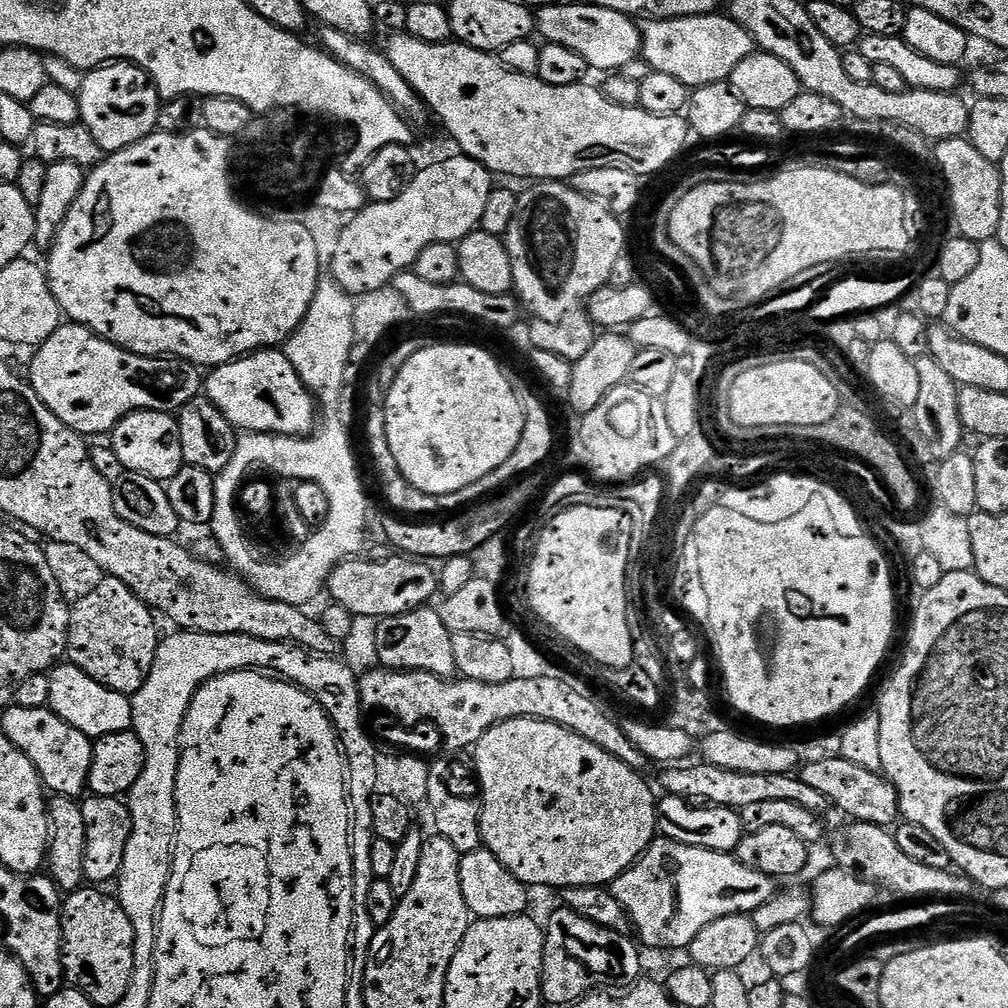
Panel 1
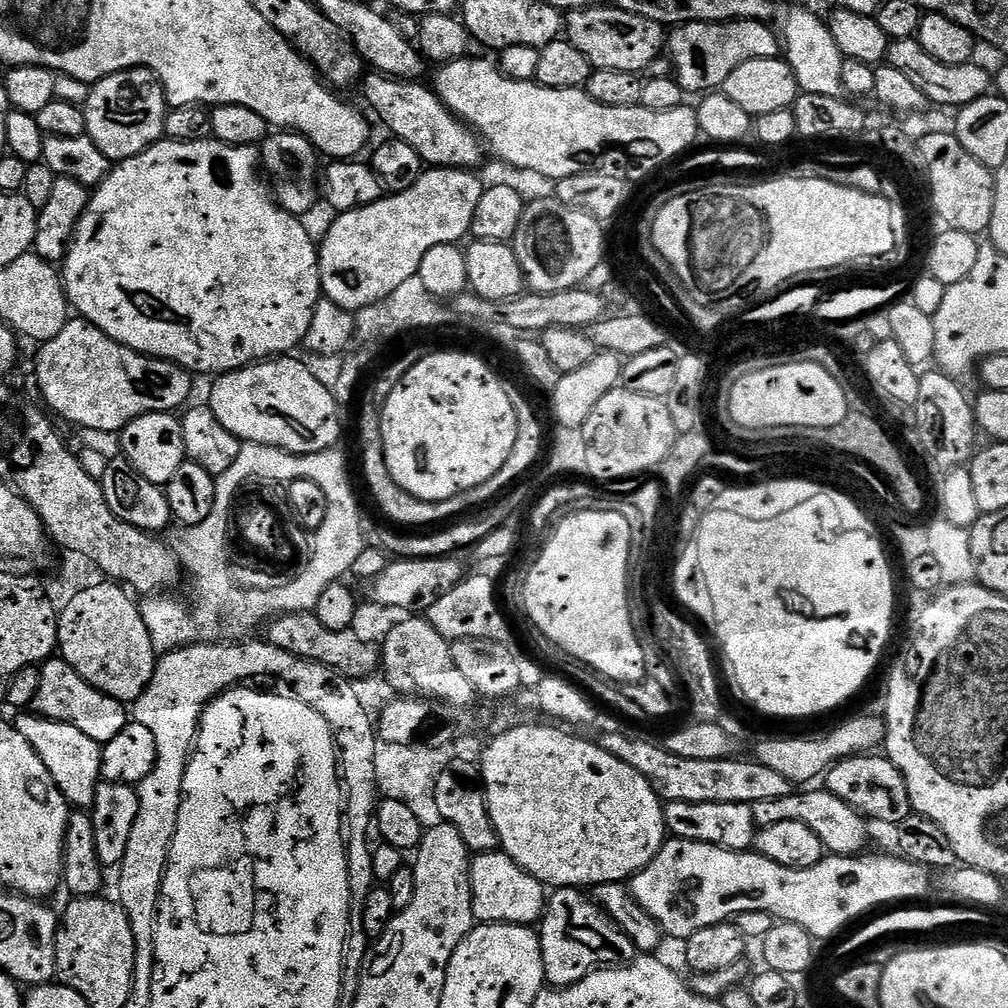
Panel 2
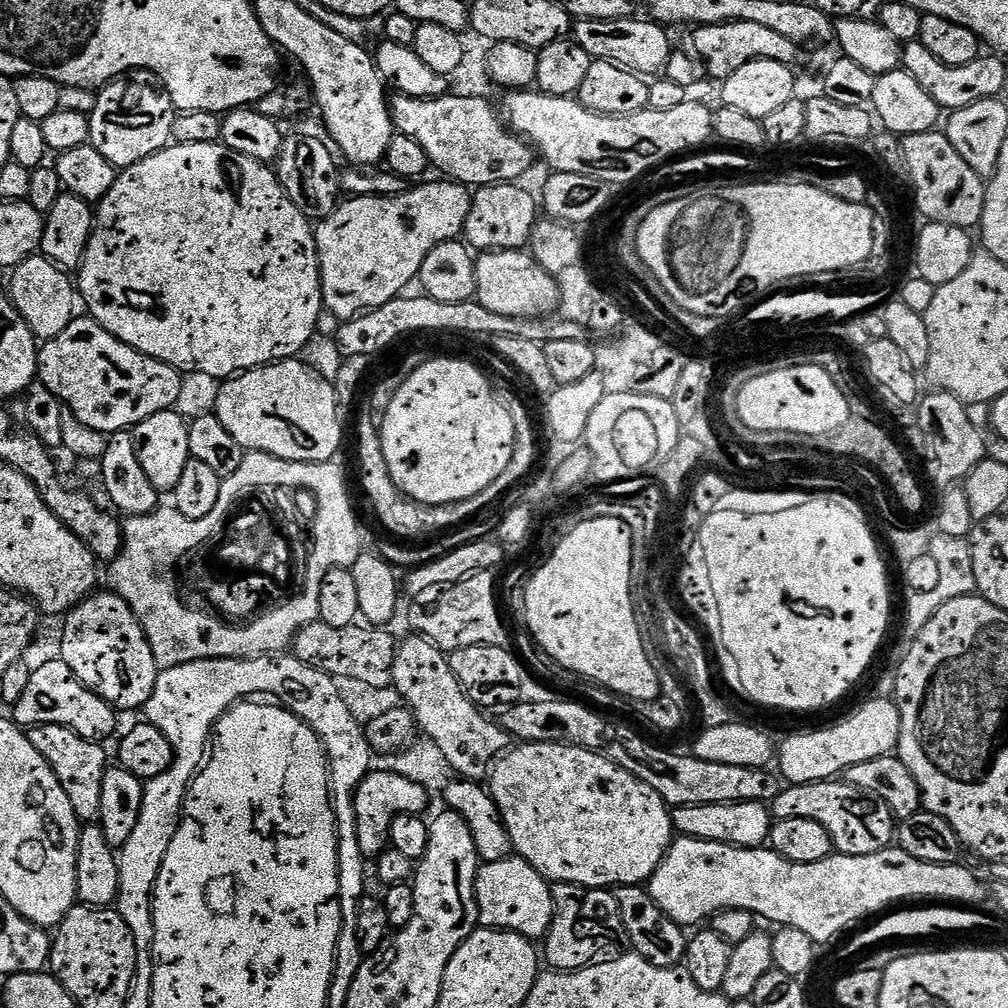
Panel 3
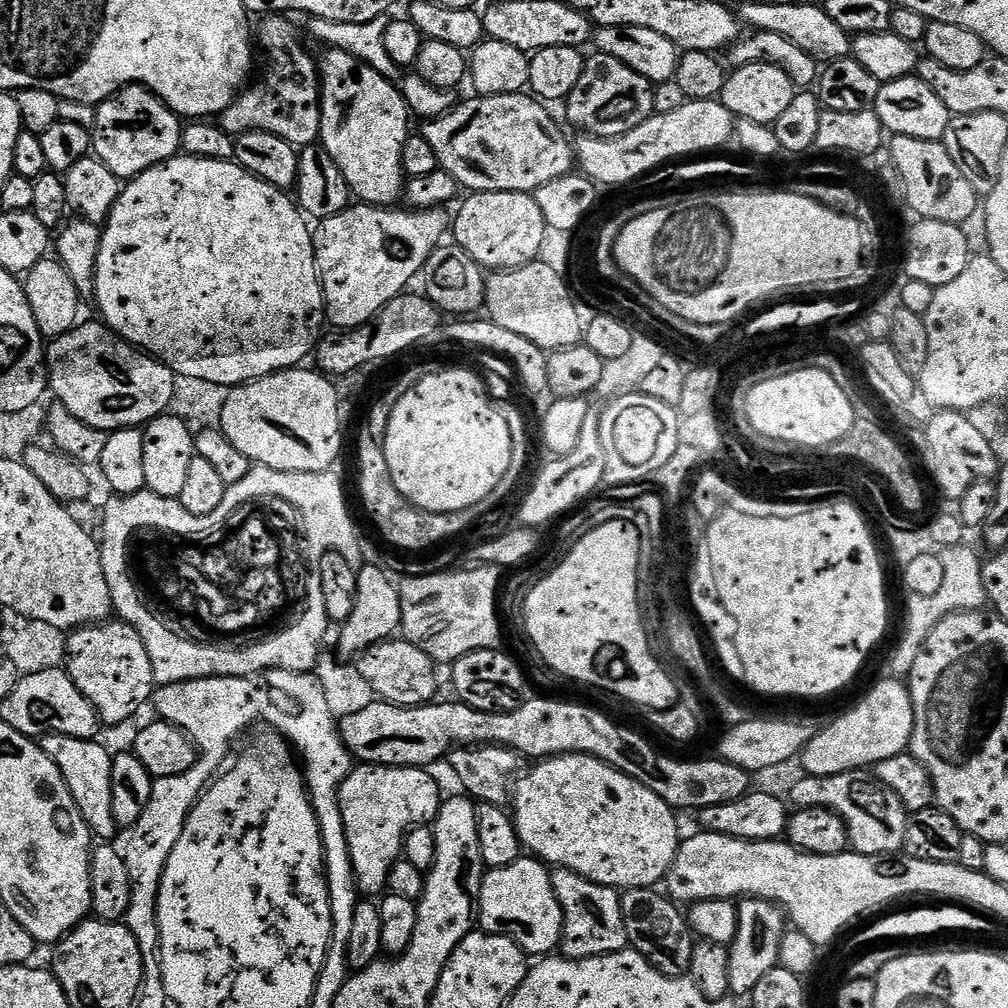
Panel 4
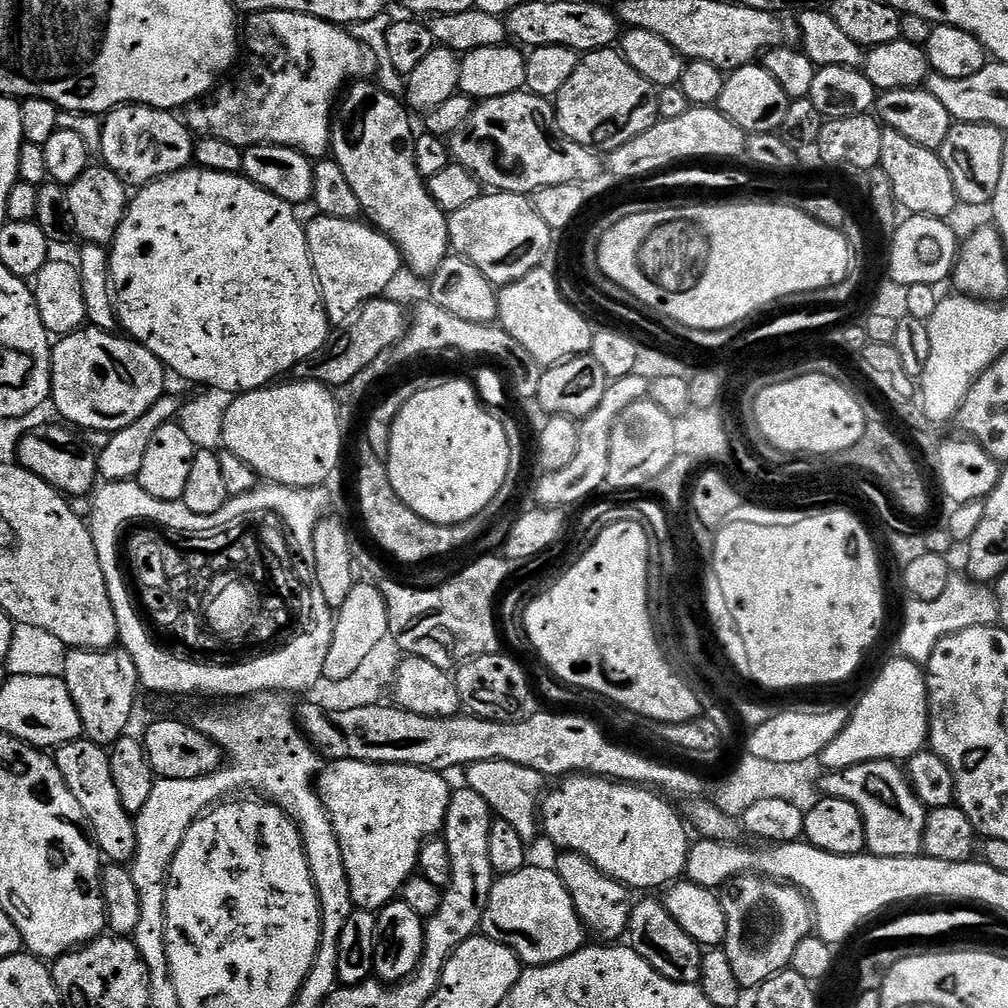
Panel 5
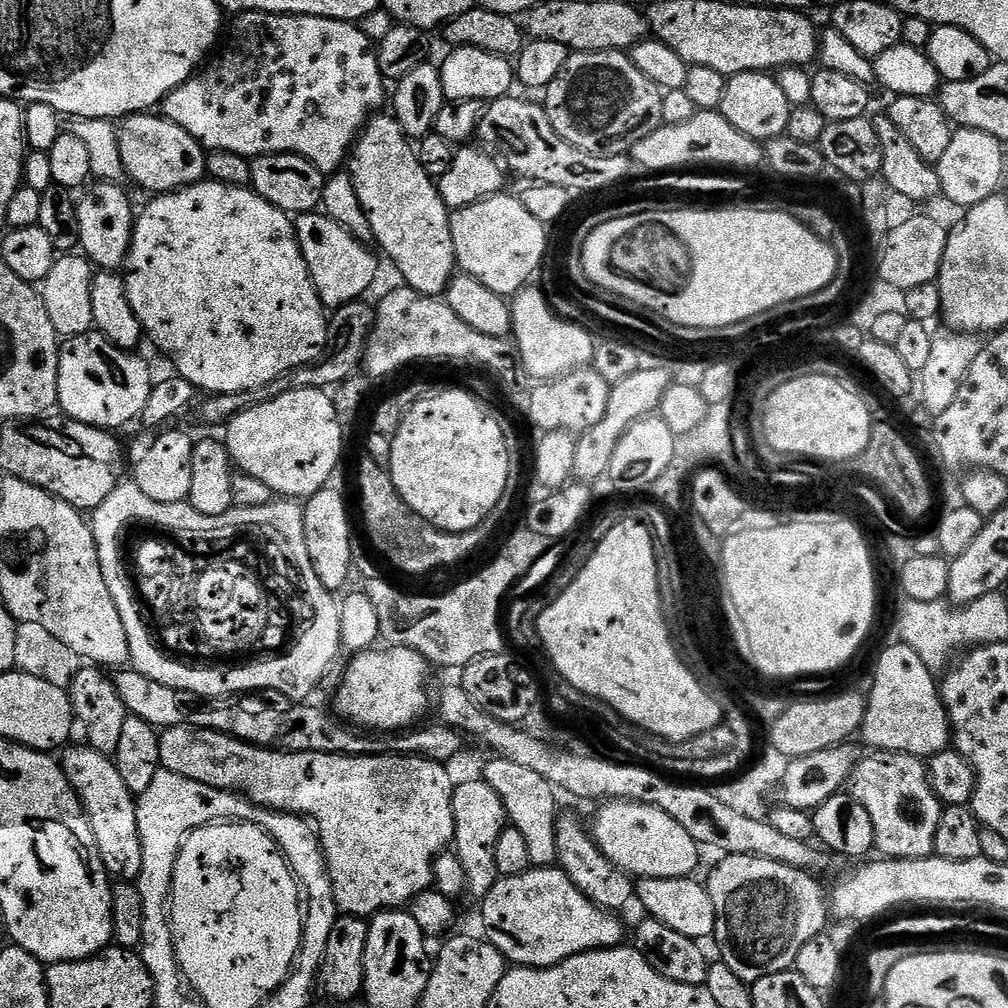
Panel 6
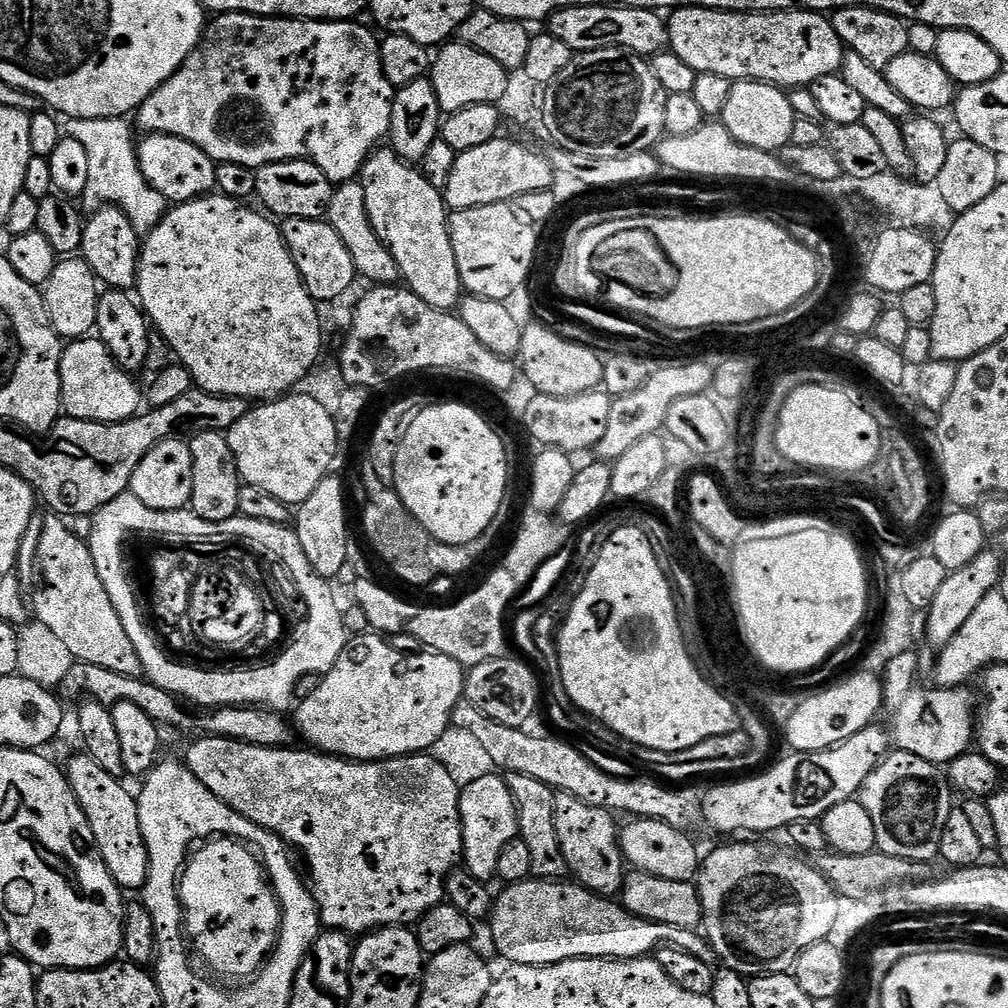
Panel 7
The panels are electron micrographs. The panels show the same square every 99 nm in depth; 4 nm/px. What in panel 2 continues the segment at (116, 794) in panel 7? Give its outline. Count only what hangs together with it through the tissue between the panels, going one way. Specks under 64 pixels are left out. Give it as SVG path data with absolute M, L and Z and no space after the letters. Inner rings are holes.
M20 714L17 720L14 720L14 727L26 742L42 758L50 778L58 786L58 790L64 795L69 805L76 810L91 809L94 802L96 787L102 783L100 775L100 754L102 745L94 738L89 738L78 730L78 726L70 726L66 722L57 720L45 720L43 716L35 714Z

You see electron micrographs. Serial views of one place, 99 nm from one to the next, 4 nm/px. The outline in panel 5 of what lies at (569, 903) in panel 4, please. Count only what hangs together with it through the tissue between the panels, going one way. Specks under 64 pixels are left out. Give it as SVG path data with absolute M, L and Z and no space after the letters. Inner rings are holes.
M561 851L560 857L554 863L554 871L560 881L566 886L570 898L574 902L574 910L578 918L584 924L589 933L597 936L600 942L616 942L625 935L630 922L633 901L628 900L630 889L625 884L619 884L614 878L610 878L594 862L590 862L582 854L577 852Z

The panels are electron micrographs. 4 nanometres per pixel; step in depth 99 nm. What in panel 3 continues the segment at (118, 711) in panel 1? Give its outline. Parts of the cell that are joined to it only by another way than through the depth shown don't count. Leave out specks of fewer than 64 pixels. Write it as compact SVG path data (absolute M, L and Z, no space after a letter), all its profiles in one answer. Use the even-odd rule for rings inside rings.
M62 659L32 671L30 682L26 685L22 698L18 698L14 712L15 723L25 730L57 724L72 728L82 738L97 742L107 741L107 736L116 728L116 716L118 717L117 709L86 688L76 677L74 670L70 670L70 666L66 666Z

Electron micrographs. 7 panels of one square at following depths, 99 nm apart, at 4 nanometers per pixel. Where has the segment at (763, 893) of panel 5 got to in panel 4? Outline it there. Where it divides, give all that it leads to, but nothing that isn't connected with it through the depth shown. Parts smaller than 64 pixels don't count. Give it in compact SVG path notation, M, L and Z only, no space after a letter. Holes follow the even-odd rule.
M751 898L741 899L736 913L738 930L730 945L731 995L747 997L752 988L758 986L758 981L780 963L780 947L786 931L786 913L780 905L771 904L769 900Z

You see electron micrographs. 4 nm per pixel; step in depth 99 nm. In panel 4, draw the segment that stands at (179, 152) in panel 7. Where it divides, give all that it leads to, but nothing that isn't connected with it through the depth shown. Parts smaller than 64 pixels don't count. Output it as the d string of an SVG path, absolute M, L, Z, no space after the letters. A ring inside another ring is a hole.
M127 84L109 100L103 100L96 108L96 121L90 131L92 152L122 182L133 180L150 166L158 166L181 151L181 117L142 84Z

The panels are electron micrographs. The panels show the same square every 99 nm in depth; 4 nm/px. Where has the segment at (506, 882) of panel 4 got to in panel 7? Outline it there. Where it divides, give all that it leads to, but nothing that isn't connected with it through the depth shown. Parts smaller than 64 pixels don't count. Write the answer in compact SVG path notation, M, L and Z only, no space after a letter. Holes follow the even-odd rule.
M529 878L523 880L521 884L507 885L503 890L501 896L497 895L494 900L494 907L490 913L490 925L492 924L492 940L496 943L496 948L502 955L508 959L509 965L513 964L561 964L567 960L639 960L641 958L648 958L655 953L656 949L665 946L673 948L681 948L690 954L694 954L698 958L708 960L710 956L710 945L703 935L697 934L691 928L675 928L674 926L666 926L658 922L650 922L644 920L640 916L635 916L634 913L629 912L624 907L623 903L617 902L612 898L605 898L597 896L596 893L589 890L589 888L580 887L579 883L571 882L572 884L560 884L564 882L553 882L550 880L541 880L539 878Z

